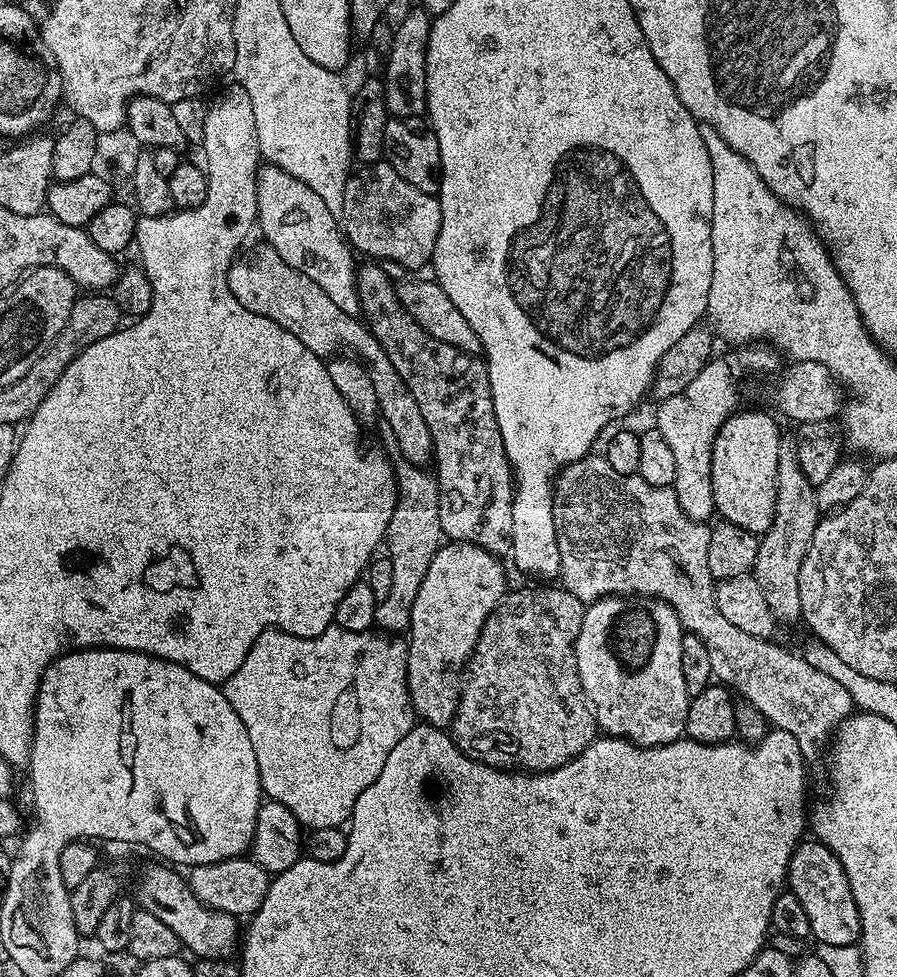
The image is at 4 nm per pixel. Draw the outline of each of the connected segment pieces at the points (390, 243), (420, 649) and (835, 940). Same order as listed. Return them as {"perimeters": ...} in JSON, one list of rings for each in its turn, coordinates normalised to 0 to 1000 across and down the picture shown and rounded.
{"perimeters":[[[[423,164],[417,168],[411,168],[404,173],[400,173],[399,178],[394,177],[386,188],[386,194],[382,195],[382,219],[379,222],[381,235],[385,240],[385,245],[389,251],[400,260],[408,260],[411,265],[428,267],[427,265],[435,266],[441,270],[446,270],[454,274],[454,276],[464,275],[472,270],[478,269],[484,260],[484,252],[488,248],[488,235],[493,231],[493,215],[491,214],[491,206],[483,198],[472,197],[466,194],[464,190],[459,190],[457,186],[453,186],[450,182],[430,164]]],[[[495,555],[489,563],[484,567],[483,574],[479,575],[479,581],[475,585],[475,590],[470,594],[470,600],[466,603],[466,610],[462,615],[459,627],[457,628],[457,637],[453,646],[455,657],[455,713],[459,715],[459,728],[472,740],[482,741],[485,745],[498,746],[504,740],[504,736],[508,733],[508,724],[513,718],[513,706],[515,703],[515,689],[522,683],[522,676],[526,671],[528,661],[533,657],[533,653],[537,649],[537,641],[542,637],[542,633],[546,633],[546,628],[557,618],[564,609],[564,601],[562,602],[562,581],[556,572],[548,566],[537,563],[531,557],[515,557],[512,555]]],[[[897,858],[889,864],[878,883],[876,909],[899,930],[905,953],[904,961],[910,966],[948,968],[958,963],[957,923],[952,923],[952,915],[948,915],[948,903],[943,899],[943,890],[939,890],[939,882],[934,882],[934,878],[916,861]]]]}

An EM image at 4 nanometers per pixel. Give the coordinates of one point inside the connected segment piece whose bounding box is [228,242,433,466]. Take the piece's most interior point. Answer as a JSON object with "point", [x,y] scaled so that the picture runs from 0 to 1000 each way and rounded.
{"point":[293,290]}

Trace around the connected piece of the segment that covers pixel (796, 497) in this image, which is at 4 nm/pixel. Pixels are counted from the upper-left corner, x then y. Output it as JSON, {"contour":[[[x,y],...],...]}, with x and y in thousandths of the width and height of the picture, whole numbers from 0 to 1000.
{"contour":[[[871,445],[863,534],[858,542],[854,542],[847,549],[845,571],[841,582],[842,592],[849,600],[849,608],[854,608],[854,616],[866,636],[892,635],[894,611],[890,609],[890,583],[894,583],[894,571],[899,571],[899,563],[903,563],[903,551],[914,537],[915,531],[916,525],[912,518],[910,501],[890,477],[886,445]]]}

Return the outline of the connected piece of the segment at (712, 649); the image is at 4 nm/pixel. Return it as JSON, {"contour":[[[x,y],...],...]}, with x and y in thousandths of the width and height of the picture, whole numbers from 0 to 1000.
{"contour":[[[657,465],[650,467],[644,473],[631,476],[624,482],[615,502],[615,517],[618,518],[618,542],[622,551],[622,567],[624,568],[624,589],[622,594],[630,604],[635,608],[640,608],[640,612],[644,612],[652,620],[661,618],[663,614],[670,614],[677,610],[726,610],[727,613],[736,615],[737,618],[745,618],[751,624],[751,628],[756,628],[758,639],[763,642],[764,647],[771,647],[778,653],[783,653],[783,657],[787,660],[787,666],[792,669],[792,686],[795,693],[813,705],[819,706],[822,711],[824,709],[829,711],[828,715],[837,721],[839,725],[846,727],[862,746],[878,749],[881,755],[885,759],[890,759],[890,768],[894,768],[897,783],[905,784],[905,782],[913,780],[914,773],[918,770],[920,773],[921,763],[924,760],[925,754],[935,745],[939,738],[951,732],[952,722],[949,716],[949,710],[944,708],[938,698],[932,698],[923,690],[909,685],[903,678],[896,676],[895,670],[887,668],[886,671],[885,668],[877,667],[872,660],[861,659],[865,657],[851,651],[832,649],[832,645],[823,645],[823,641],[817,641],[805,629],[805,624],[800,624],[800,616],[798,615],[799,595],[795,594],[792,588],[792,575],[789,574],[789,560],[792,559],[792,547],[794,546],[793,539],[786,533],[775,532],[763,525],[760,518],[756,518],[753,499],[725,497],[725,493],[717,491],[712,485],[707,487],[689,485],[681,479],[680,473],[673,471],[672,466]]]}

